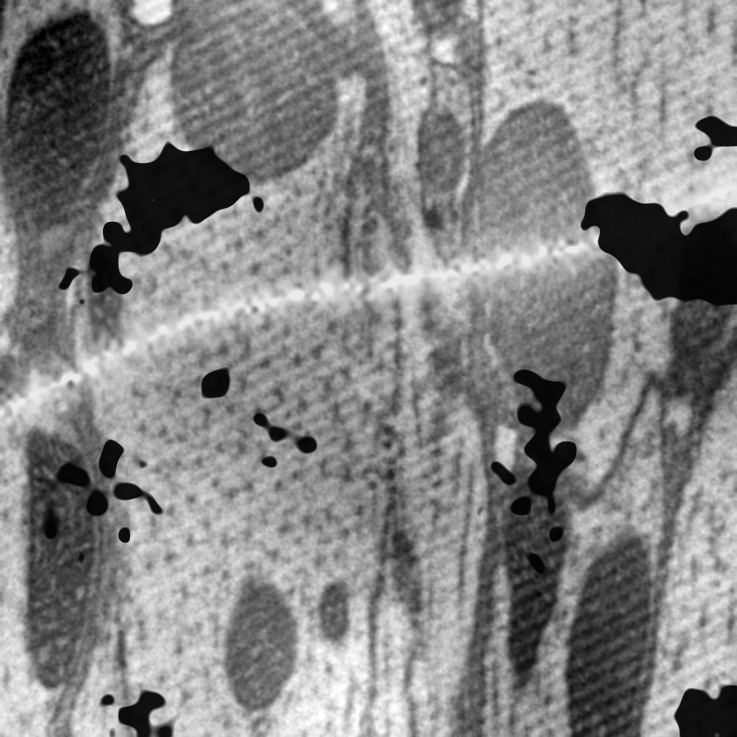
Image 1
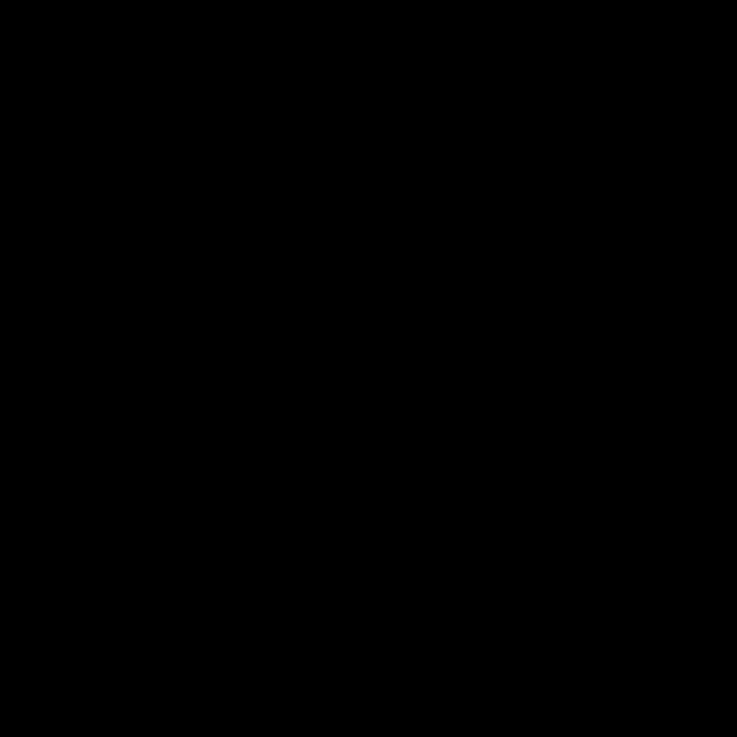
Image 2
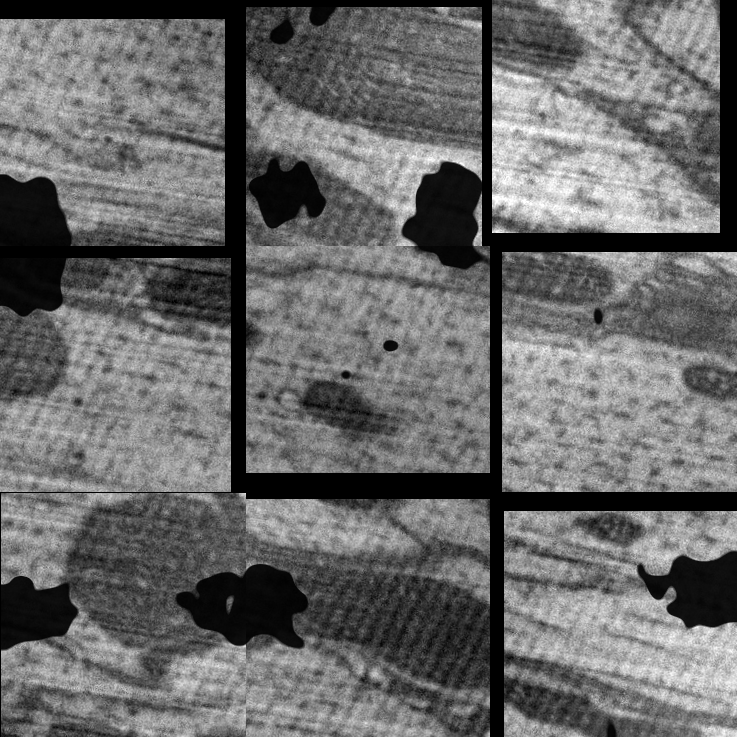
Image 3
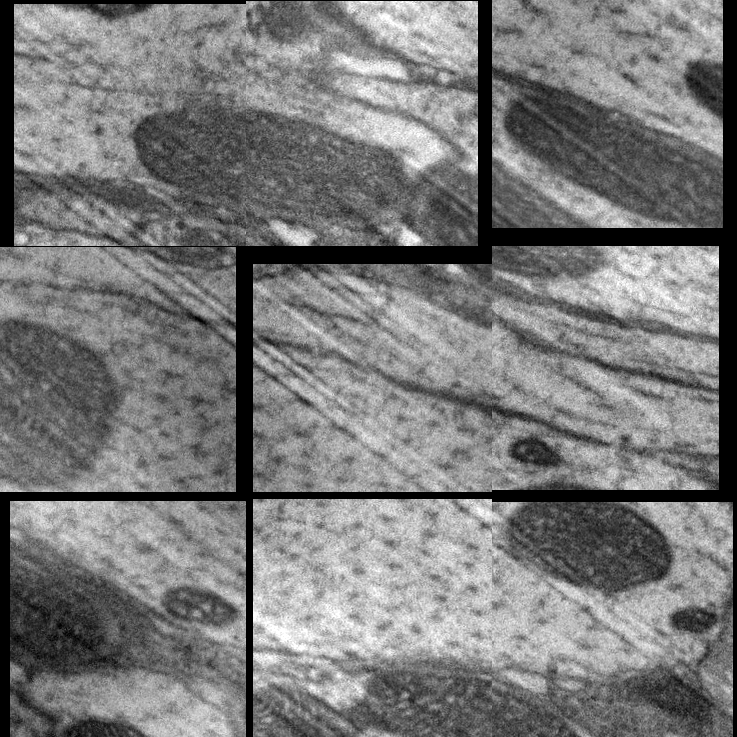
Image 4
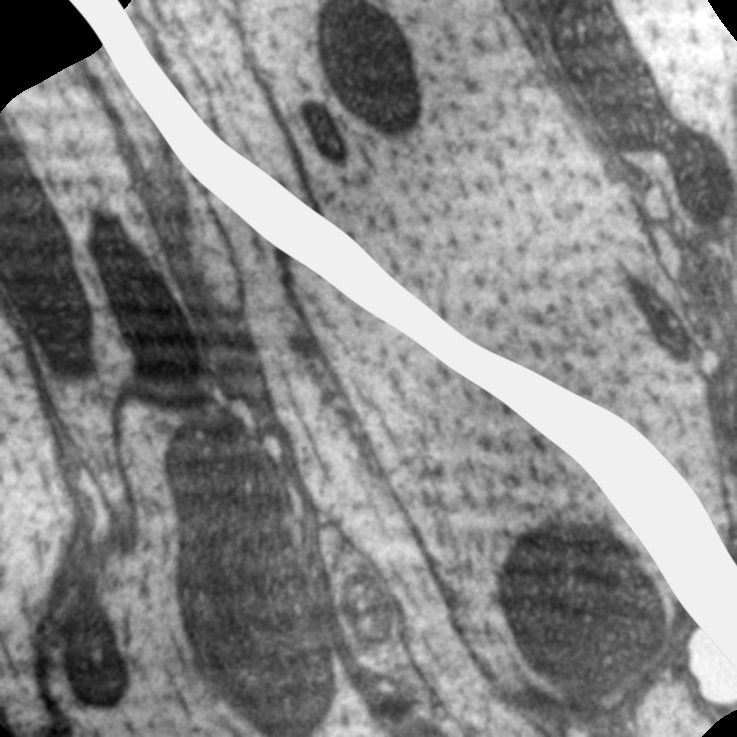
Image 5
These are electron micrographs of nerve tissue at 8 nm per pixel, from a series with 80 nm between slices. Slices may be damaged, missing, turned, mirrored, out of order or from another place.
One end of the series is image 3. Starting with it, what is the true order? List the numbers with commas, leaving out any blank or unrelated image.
3, 1, 5, 4

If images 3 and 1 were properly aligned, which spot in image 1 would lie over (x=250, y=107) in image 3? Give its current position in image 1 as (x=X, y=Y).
(x=620, y=420)

